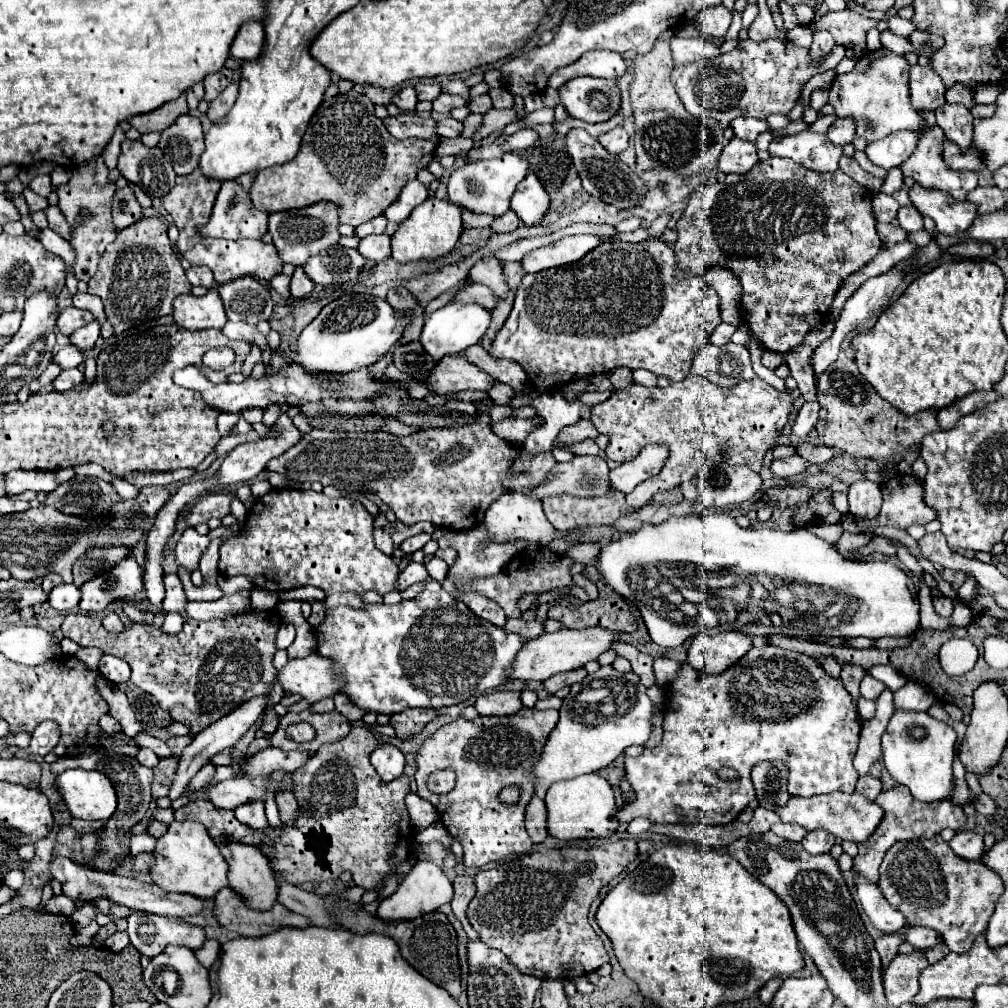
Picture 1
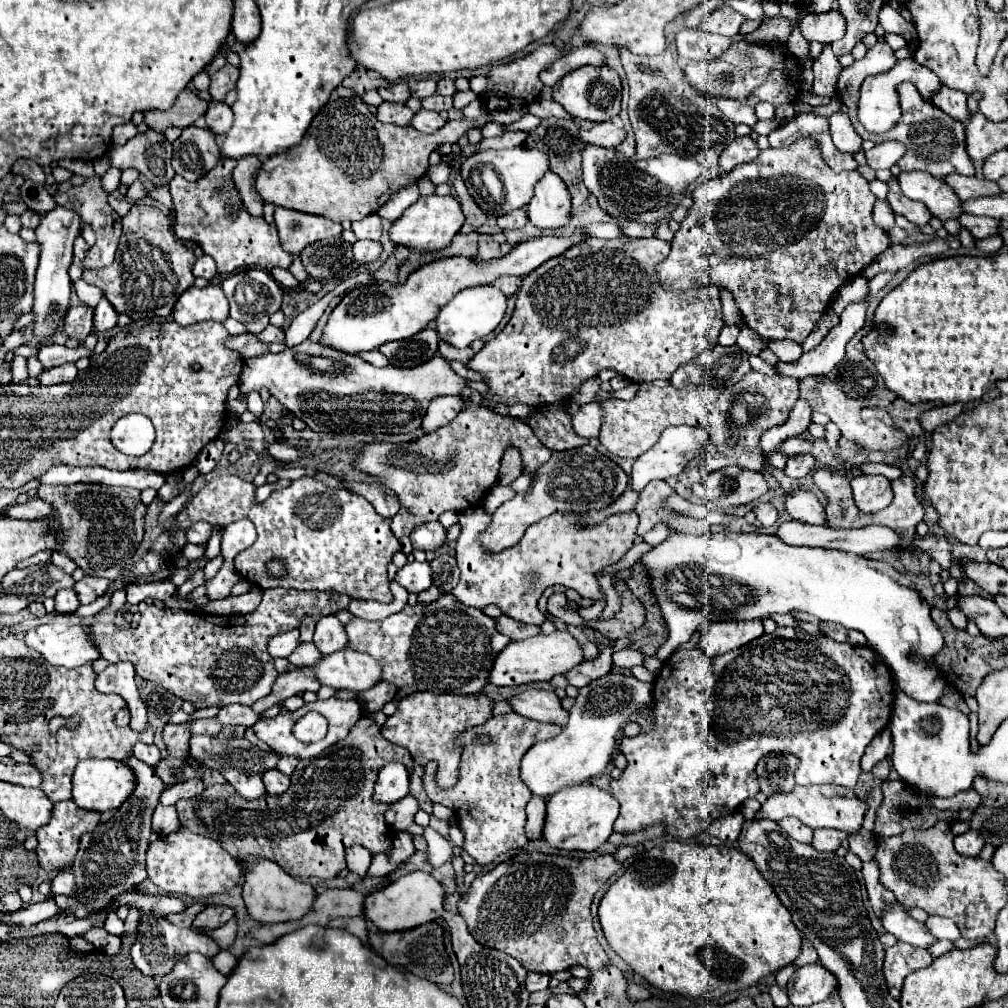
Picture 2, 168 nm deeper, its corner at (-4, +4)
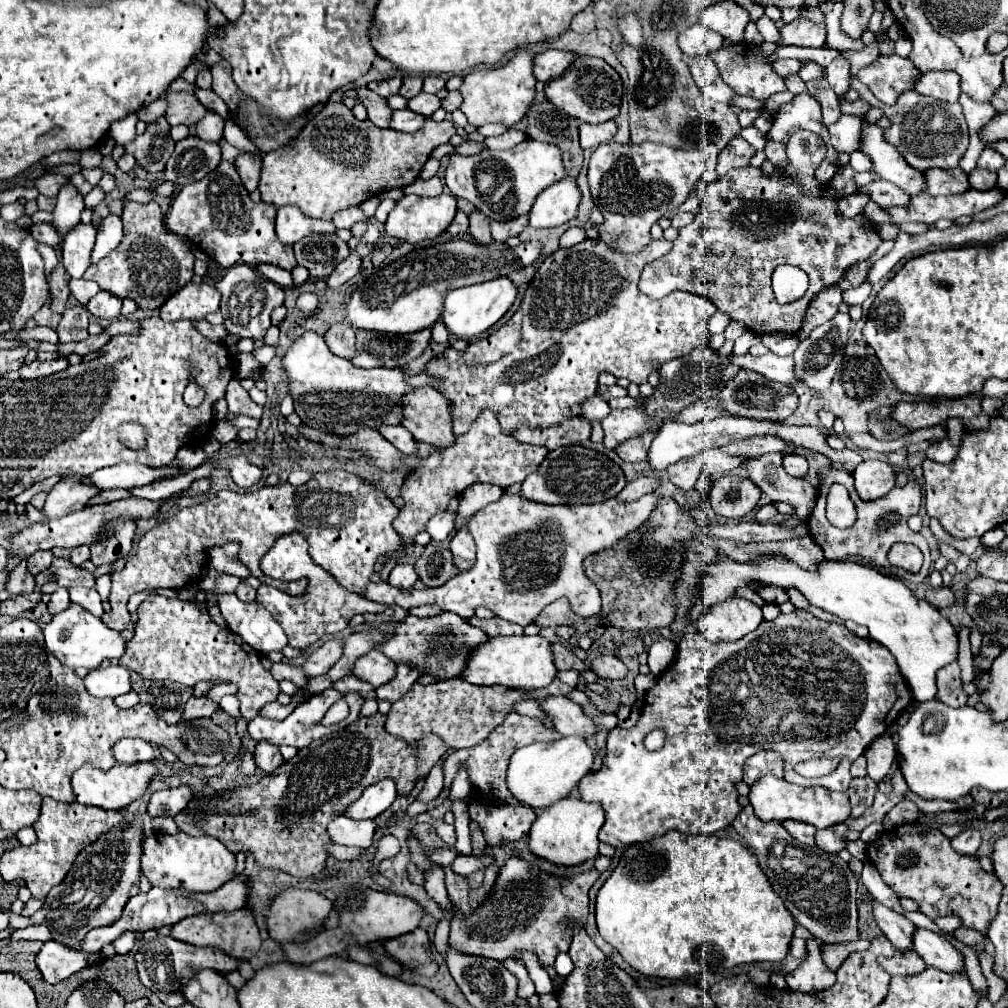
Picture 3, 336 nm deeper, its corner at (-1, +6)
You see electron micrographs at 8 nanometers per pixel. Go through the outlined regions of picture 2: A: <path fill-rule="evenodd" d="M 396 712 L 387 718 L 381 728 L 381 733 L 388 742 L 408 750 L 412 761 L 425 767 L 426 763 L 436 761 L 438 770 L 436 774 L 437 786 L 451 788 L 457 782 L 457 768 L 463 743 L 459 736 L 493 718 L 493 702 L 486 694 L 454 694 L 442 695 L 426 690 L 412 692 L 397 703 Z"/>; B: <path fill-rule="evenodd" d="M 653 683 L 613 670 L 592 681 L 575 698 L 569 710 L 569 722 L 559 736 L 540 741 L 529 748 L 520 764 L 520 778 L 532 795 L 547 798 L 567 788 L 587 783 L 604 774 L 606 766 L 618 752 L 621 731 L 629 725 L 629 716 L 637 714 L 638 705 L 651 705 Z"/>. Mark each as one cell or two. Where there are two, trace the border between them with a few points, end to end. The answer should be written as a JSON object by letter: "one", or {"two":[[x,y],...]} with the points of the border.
{"A":"one","B":"one"}

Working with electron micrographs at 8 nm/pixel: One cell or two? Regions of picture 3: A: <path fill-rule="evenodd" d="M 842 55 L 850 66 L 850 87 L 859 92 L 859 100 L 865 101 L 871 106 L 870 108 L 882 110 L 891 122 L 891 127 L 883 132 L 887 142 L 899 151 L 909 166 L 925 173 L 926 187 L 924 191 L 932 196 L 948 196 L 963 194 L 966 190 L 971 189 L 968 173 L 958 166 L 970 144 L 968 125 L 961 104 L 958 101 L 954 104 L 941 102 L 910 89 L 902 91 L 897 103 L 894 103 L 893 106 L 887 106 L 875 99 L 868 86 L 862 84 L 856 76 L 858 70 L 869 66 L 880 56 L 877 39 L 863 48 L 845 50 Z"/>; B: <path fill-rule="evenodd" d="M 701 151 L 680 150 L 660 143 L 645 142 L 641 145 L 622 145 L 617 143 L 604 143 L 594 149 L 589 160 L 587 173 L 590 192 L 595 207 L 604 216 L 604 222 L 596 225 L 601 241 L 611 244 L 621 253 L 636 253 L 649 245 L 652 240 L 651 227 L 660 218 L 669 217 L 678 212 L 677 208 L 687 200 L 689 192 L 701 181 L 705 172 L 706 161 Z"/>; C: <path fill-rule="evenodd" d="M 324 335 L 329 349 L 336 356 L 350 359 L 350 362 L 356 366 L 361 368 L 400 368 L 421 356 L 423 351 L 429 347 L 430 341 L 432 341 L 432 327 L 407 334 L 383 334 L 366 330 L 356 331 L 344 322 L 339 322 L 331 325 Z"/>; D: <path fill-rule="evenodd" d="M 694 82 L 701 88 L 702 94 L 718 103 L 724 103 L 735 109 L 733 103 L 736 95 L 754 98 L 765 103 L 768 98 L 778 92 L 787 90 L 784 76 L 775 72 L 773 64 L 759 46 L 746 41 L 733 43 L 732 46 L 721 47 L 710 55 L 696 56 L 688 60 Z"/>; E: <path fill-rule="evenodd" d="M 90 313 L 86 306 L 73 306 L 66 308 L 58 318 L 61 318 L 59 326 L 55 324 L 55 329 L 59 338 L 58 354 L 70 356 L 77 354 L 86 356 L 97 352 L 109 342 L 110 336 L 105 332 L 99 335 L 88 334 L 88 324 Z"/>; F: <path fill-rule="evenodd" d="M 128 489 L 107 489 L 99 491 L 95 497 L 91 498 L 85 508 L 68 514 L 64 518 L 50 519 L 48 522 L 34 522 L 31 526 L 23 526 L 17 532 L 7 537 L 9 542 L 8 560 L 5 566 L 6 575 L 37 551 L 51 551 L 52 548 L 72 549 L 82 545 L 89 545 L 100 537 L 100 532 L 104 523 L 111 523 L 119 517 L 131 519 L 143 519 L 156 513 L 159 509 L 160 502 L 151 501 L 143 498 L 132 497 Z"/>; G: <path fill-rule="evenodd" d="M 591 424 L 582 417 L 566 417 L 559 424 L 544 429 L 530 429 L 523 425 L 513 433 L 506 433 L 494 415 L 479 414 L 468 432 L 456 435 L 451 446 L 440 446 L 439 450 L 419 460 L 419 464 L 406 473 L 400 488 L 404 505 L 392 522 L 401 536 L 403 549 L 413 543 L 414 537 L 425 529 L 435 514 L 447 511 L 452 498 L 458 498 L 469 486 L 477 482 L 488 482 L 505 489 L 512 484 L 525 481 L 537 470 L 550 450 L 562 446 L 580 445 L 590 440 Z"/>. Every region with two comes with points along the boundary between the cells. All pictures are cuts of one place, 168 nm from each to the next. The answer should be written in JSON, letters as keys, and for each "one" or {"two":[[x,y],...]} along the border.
{"A":{"two":[[957,166],[949,168],[931,167],[924,172]]},"B":"one","C":{"two":[[356,331],[356,353],[350,359]]},"D":{"two":[[710,55],[709,57],[716,66],[720,77],[736,94]]},"E":{"two":[[90,335],[79,341],[59,343]]},"F":{"two":[[131,497],[114,500],[107,504],[100,503],[87,506]]},"G":{"two":[[513,433],[518,440],[544,445],[549,450]]}}

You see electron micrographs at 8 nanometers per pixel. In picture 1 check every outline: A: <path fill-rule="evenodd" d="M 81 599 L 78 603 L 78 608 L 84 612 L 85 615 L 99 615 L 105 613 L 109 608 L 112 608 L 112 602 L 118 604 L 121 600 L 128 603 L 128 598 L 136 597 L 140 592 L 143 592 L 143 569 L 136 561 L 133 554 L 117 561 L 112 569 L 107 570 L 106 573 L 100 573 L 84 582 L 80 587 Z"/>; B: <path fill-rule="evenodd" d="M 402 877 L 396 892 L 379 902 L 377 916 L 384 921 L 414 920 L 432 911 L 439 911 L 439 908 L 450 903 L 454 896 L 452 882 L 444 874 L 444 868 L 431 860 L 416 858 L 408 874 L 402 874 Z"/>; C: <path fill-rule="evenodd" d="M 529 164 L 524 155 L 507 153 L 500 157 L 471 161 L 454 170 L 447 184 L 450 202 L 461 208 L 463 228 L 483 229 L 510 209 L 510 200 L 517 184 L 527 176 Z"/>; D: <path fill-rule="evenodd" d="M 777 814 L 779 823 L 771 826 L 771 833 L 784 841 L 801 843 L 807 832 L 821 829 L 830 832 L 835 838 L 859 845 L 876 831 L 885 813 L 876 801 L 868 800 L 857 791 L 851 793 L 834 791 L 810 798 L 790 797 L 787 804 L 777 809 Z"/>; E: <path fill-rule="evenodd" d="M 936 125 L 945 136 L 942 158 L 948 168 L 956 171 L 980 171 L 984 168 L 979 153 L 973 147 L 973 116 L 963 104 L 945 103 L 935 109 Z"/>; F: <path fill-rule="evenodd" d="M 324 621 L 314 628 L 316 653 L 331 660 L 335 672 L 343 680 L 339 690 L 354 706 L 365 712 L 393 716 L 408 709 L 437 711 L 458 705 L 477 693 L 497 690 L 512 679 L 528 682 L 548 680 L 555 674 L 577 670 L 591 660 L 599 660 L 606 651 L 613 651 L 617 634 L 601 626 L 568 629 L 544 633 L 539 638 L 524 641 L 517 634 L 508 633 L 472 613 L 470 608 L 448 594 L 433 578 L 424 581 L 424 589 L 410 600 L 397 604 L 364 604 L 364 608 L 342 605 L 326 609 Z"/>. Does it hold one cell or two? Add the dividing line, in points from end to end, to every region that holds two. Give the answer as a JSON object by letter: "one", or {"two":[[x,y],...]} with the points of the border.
{"A":"one","B":"one","C":{"two":[[461,209],[468,209],[473,213],[487,214],[495,218]]},"D":{"two":[[779,821],[799,823],[807,831]]},"E":{"two":[[945,139],[962,149],[973,147]]},"F":{"two":[[525,641],[515,655],[514,664],[508,672],[513,678]]}}

